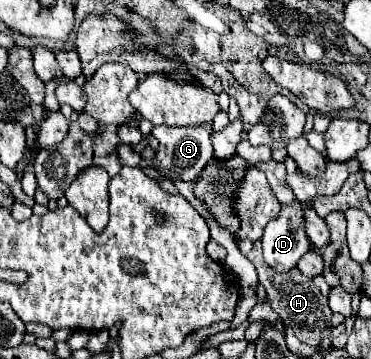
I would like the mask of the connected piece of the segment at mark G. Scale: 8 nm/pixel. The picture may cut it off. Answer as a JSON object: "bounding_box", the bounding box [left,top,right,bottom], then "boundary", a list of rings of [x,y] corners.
{"bounding_box":[141,125,213,181],"boundary":[[[157,125],[153,127],[151,135],[159,141],[159,147],[155,149],[155,157],[141,161],[141,169],[155,169],[161,177],[169,181],[197,181],[201,171],[209,165],[213,159],[213,145],[211,145],[211,125],[195,125],[195,127],[167,127]]]}

